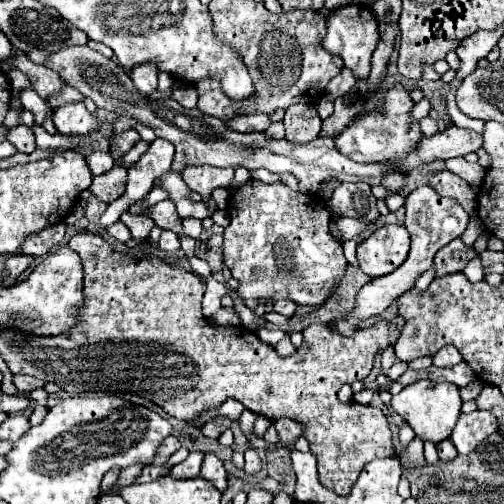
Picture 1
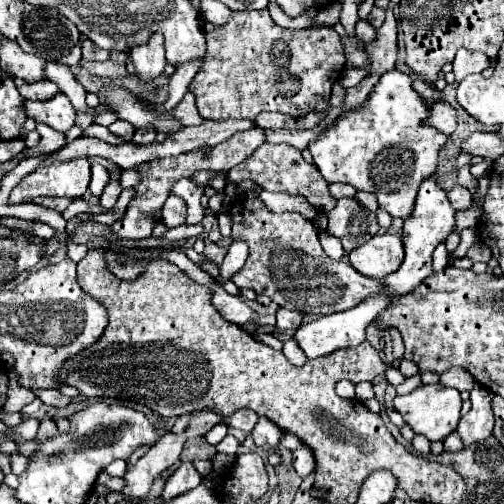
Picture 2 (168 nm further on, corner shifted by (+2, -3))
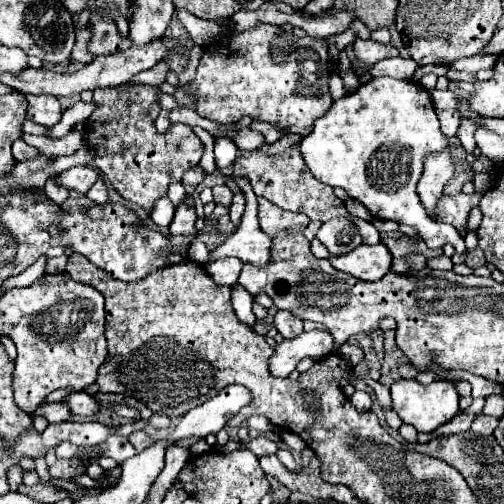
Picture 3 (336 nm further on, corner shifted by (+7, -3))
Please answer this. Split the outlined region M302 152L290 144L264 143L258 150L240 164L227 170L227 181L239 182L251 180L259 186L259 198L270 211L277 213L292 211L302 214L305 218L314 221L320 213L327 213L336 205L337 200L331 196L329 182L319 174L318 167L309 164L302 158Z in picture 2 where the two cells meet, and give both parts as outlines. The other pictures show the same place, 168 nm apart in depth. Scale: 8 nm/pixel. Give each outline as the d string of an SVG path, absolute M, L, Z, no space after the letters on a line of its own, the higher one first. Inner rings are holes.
M264 143L246 160L240 162L231 170L227 170L225 176L227 181L235 182L236 184L251 180L259 186L259 189L299 195L307 199L310 205L318 209L320 213L327 215L333 206L336 205L337 200L331 196L328 187L329 182L323 178L322 174L319 174L318 167L314 164L309 164L302 157L302 152L288 143Z
M261 189L259 198L270 211L277 213L287 211L298 212L311 221L314 221L320 215L318 209L314 208L307 199L299 195L289 195L282 193L282 191L272 192Z

